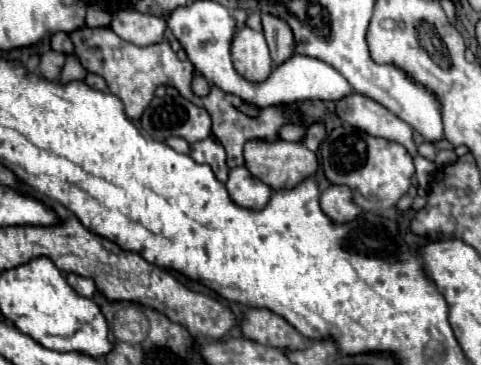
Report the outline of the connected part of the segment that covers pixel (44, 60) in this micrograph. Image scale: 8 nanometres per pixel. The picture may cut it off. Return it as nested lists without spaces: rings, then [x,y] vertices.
[[[56,51],[44,53],[40,57],[40,73],[44,75],[44,79],[56,81],[58,75],[60,75],[60,71],[62,71],[62,67],[64,67],[64,61],[66,61],[66,57],[60,55],[60,53],[56,53]]]

